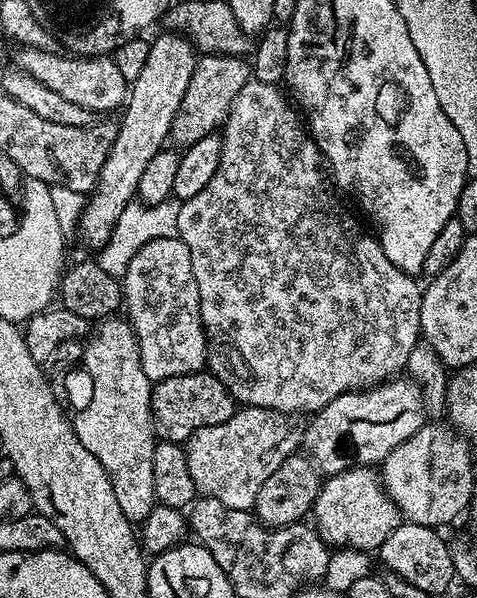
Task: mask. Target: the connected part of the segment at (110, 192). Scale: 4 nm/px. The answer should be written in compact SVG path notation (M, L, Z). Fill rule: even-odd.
M179 33L167 34L149 42L150 57L146 57L141 75L130 84L128 102L122 108L121 119L118 119L114 145L106 157L106 165L100 170L96 190L87 196L84 212L80 215L78 235L93 249L107 243L122 209L137 198L136 190L138 181L142 181L142 172L154 153L165 150L174 113L178 113L178 105L182 105L182 97L186 94L186 85L190 85L190 77L194 77L198 58L196 48Z

